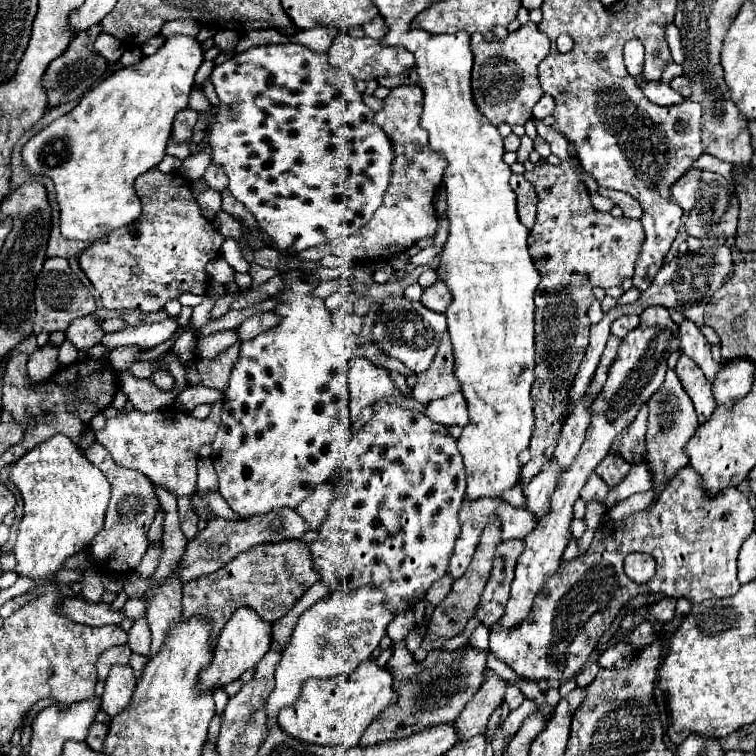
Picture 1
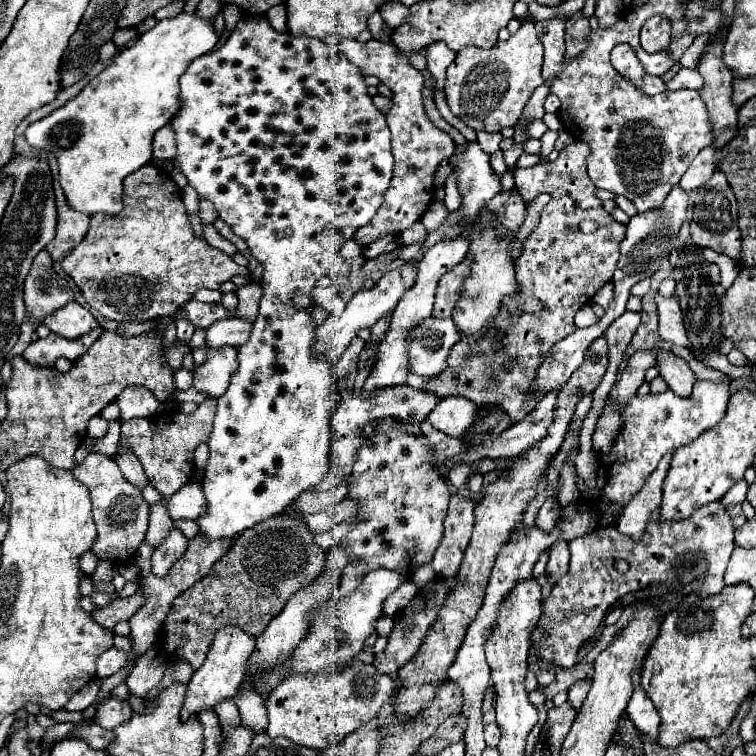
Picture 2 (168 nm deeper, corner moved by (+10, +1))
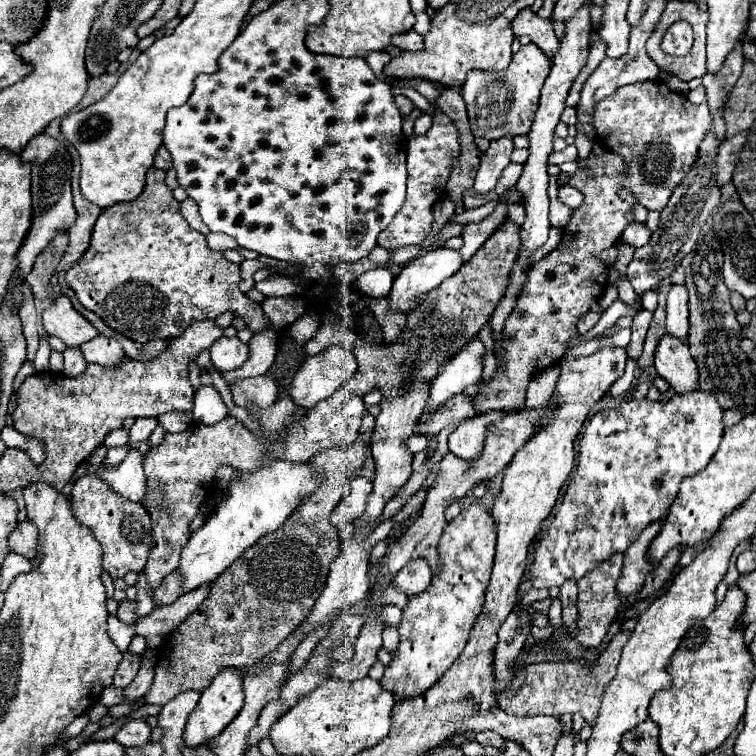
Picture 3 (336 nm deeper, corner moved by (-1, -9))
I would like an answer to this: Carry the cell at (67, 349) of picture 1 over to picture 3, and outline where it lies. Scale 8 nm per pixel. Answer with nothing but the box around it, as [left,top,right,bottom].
[64,347,86,377]

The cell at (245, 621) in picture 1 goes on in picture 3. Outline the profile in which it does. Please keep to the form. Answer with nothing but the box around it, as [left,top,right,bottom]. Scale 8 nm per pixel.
[184,667,244,747]

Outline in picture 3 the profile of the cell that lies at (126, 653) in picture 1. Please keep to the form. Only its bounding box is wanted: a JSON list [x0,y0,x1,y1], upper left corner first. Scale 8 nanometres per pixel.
[114,653,142,689]

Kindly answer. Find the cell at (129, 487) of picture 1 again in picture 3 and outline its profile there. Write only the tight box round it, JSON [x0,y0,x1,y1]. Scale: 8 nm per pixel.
[70,475,152,579]

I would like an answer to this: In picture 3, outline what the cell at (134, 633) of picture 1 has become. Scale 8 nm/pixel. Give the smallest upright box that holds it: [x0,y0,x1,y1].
[108,615,136,651]

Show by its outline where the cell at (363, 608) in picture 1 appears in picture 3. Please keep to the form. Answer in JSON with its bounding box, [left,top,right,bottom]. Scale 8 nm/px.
[394,557,434,597]

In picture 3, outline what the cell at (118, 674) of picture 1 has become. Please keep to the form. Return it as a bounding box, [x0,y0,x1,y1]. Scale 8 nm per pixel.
[116,719,150,747]

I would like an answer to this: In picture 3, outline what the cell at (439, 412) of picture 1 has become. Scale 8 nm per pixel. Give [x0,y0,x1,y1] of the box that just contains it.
[448,410,509,461]

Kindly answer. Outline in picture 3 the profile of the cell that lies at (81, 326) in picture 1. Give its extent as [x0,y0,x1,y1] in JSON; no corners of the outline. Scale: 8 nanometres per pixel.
[42,295,98,347]

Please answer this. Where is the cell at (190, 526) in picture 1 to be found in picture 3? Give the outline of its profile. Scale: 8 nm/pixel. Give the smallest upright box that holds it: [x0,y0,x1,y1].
[154,571,180,607]

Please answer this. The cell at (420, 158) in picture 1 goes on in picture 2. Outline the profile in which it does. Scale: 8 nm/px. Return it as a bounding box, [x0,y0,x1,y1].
[333,39,455,247]

